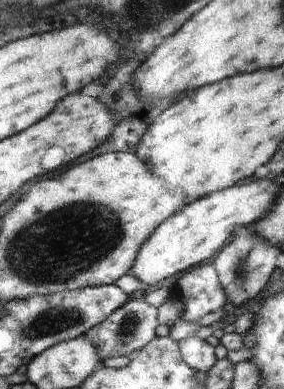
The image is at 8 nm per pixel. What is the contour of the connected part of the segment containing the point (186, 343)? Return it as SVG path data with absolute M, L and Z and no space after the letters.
M197 336L187 337L178 342L179 351L185 363L194 371L208 371L218 362L215 348Z

